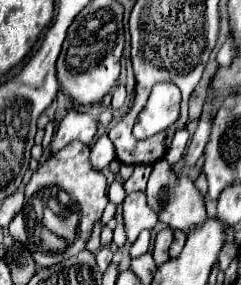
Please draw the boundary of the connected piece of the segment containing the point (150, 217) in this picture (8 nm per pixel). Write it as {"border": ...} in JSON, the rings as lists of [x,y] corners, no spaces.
{"border":[[[133,192],[123,202],[125,212],[125,228],[129,242],[135,242],[141,230],[151,230],[157,224],[157,214],[149,208],[145,192]]]}

